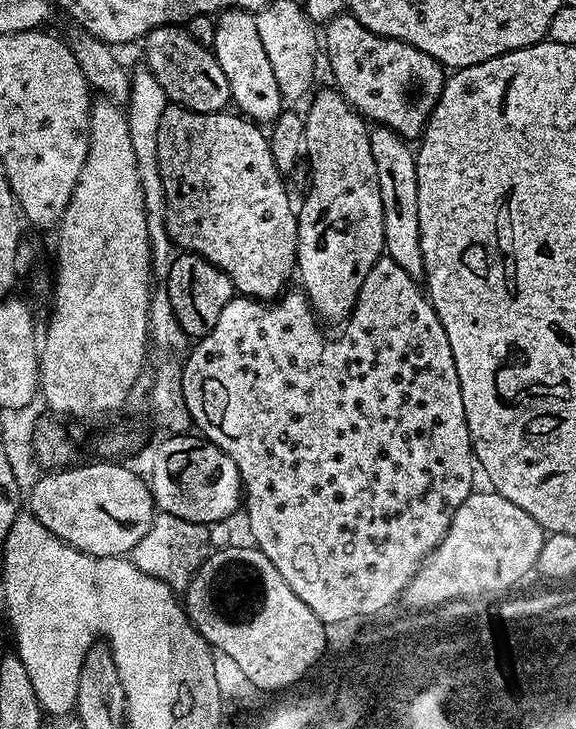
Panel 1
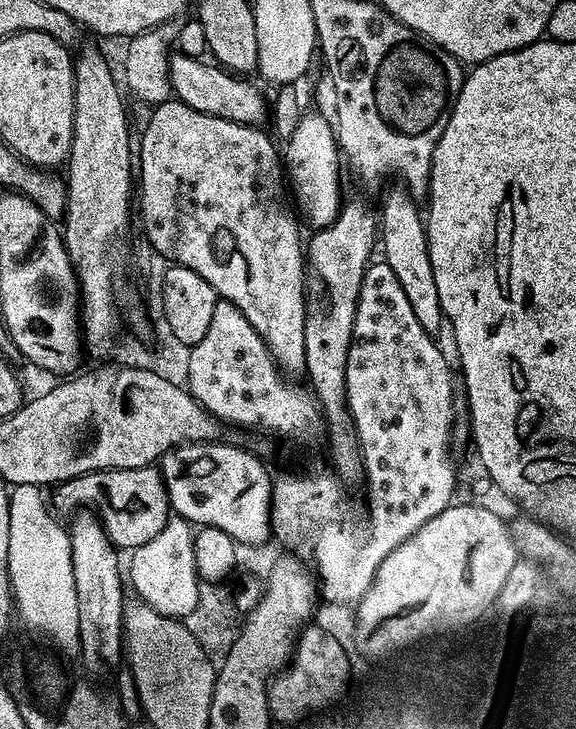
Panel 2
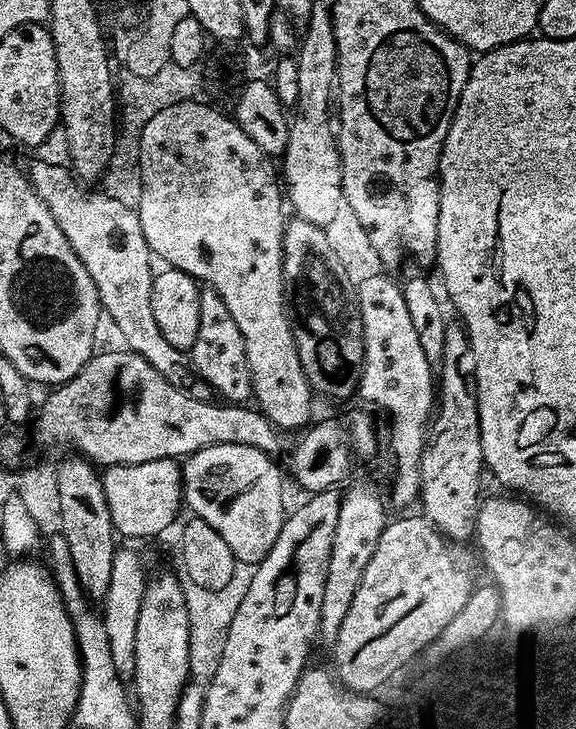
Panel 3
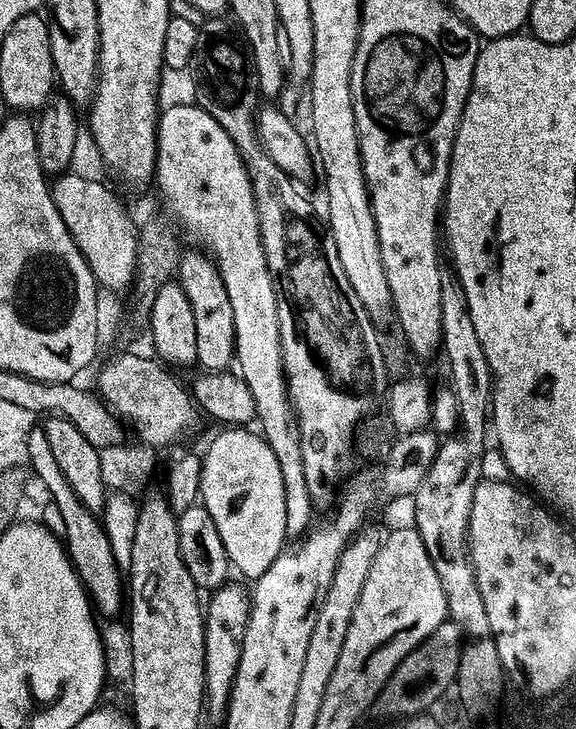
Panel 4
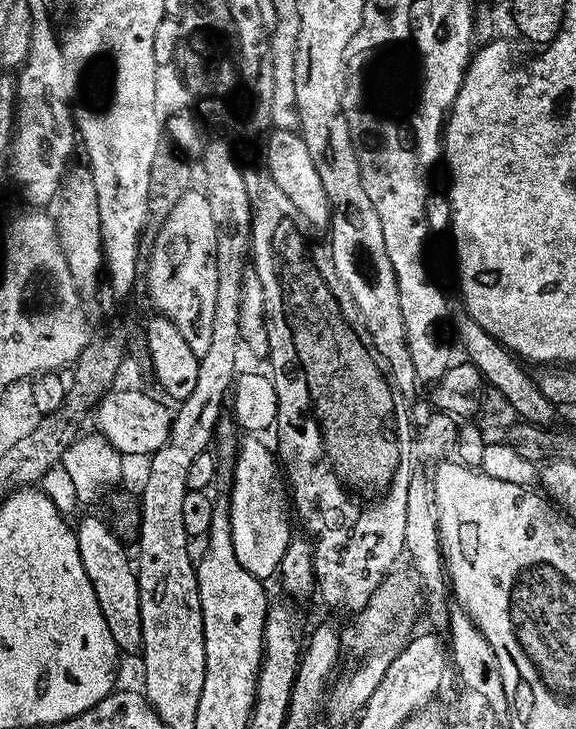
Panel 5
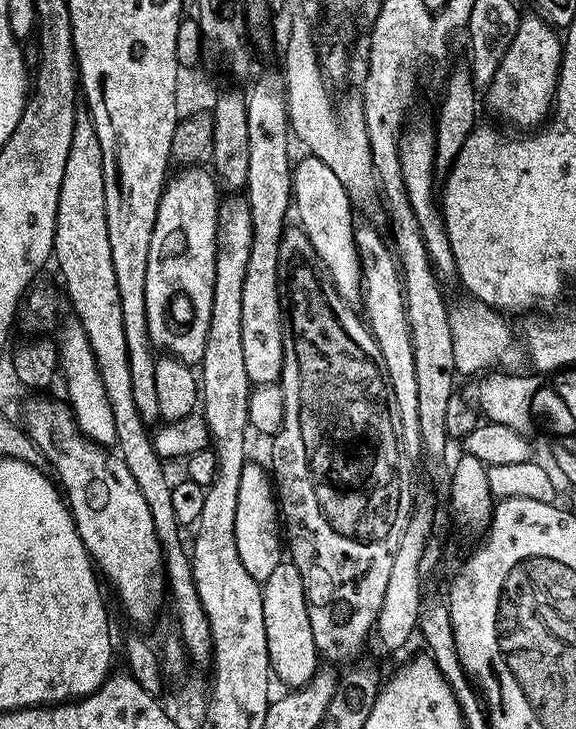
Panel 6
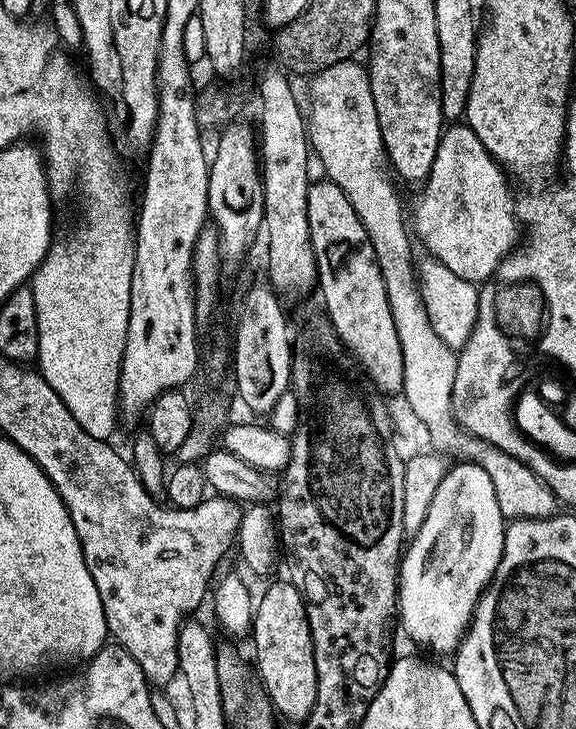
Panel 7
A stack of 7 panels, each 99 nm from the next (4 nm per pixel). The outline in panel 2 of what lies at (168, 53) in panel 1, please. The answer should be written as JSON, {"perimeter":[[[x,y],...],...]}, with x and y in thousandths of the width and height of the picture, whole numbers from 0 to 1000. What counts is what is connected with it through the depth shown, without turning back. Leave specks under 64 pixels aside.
{"perimeter":[[[306,74],[293,81],[292,106],[299,114],[304,136],[314,137],[318,143],[351,156],[439,173],[457,171],[457,165],[467,163],[467,139],[464,136],[458,139],[457,129],[431,111],[436,108],[411,107],[373,85]]]}

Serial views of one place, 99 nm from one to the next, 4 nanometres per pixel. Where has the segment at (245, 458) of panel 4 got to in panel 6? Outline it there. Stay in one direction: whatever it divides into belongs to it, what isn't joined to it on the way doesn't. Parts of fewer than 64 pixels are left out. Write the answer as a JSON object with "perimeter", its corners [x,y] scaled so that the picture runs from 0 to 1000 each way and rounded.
{"perimeter":[[[438,634],[425,635],[413,661],[413,694],[410,695],[413,765],[420,765],[420,776],[427,776],[427,787],[453,798],[469,793],[469,787],[476,787],[476,776],[490,771],[486,737],[490,713],[483,706],[483,686],[476,679],[474,660],[460,643],[458,647]]]}

